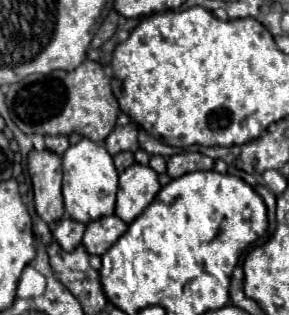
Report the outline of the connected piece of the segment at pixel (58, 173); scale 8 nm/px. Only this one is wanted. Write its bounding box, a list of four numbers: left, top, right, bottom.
[28,151,64,225]

